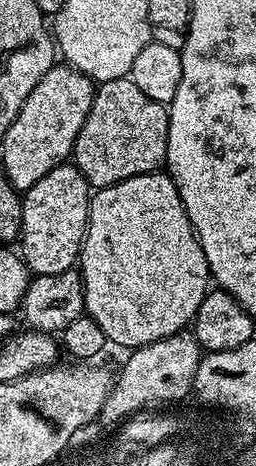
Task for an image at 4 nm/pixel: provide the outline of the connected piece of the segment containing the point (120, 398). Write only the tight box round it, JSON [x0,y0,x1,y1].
[100,332,203,428]

